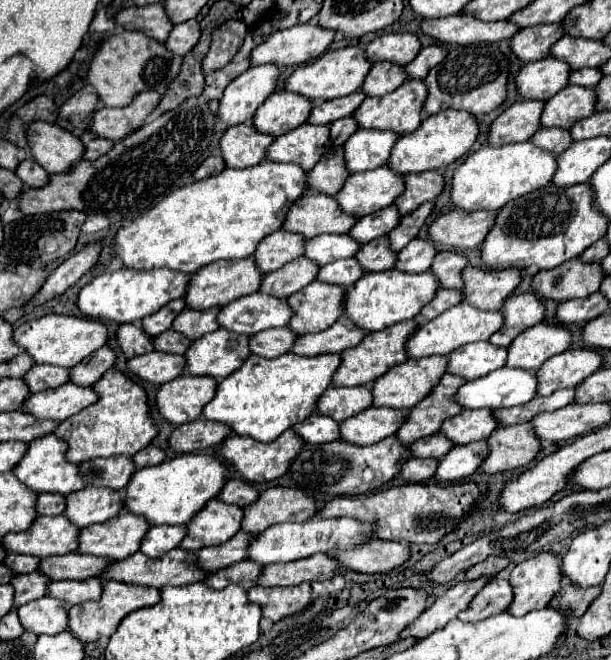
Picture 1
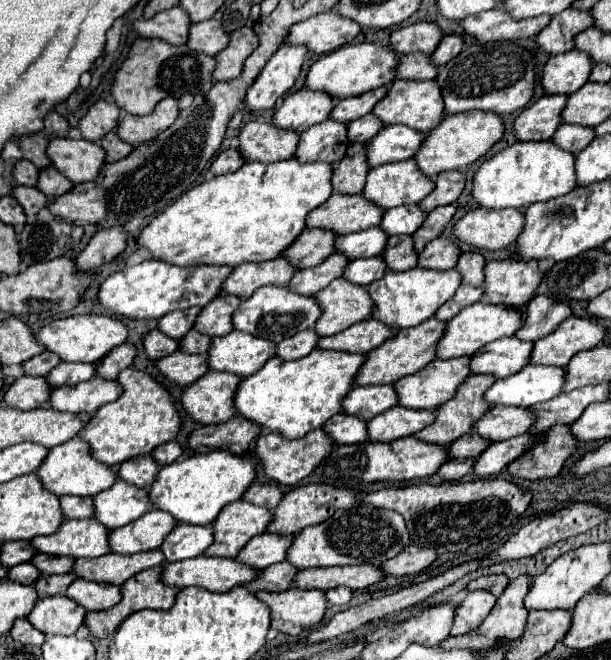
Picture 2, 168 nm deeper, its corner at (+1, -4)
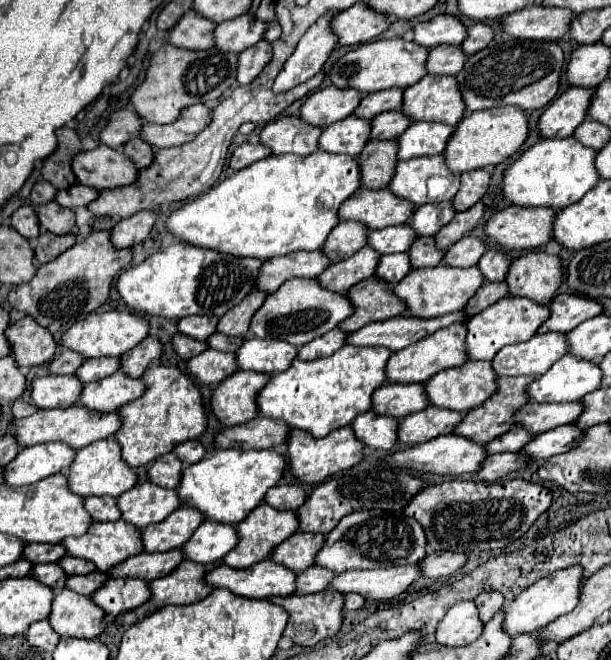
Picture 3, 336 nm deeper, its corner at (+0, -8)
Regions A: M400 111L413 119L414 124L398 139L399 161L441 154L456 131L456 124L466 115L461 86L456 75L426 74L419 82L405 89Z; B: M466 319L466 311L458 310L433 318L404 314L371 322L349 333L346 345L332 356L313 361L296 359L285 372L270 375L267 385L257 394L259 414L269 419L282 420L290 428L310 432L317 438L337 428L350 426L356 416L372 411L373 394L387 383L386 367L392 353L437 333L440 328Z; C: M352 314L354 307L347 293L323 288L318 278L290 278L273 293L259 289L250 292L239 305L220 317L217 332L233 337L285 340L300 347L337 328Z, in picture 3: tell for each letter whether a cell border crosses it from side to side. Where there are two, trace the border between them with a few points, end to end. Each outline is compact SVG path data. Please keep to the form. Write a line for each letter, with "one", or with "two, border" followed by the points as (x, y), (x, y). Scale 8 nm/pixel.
A: two, border (414, 123), (419, 120), (441, 121), (455, 126)
B: two, border (346, 345), (382, 345), (392, 352)
C: two, border (269, 293), (250, 320), (249, 332), (251, 335)

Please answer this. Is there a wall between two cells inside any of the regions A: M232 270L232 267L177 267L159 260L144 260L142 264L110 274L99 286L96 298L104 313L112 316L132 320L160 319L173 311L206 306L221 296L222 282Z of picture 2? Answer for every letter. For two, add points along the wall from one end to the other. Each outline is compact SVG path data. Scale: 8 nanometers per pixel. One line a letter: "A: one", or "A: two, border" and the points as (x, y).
A: one

